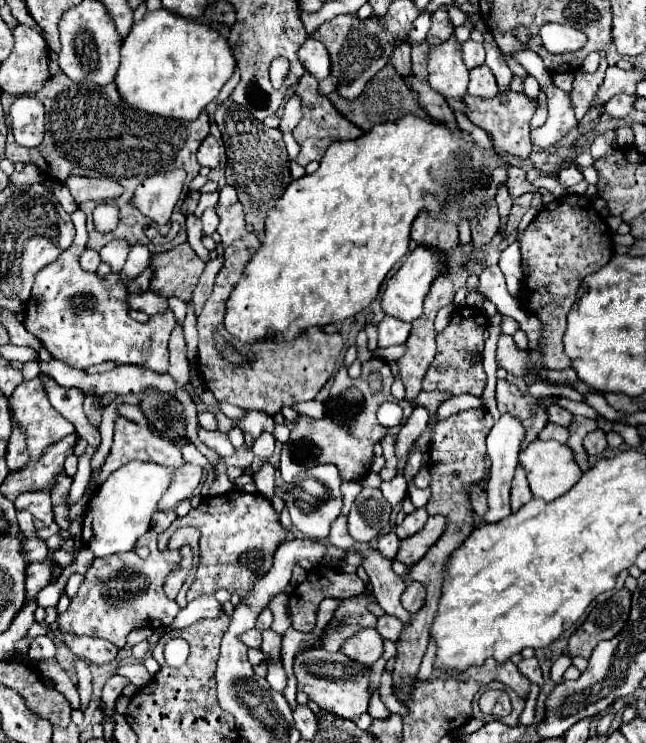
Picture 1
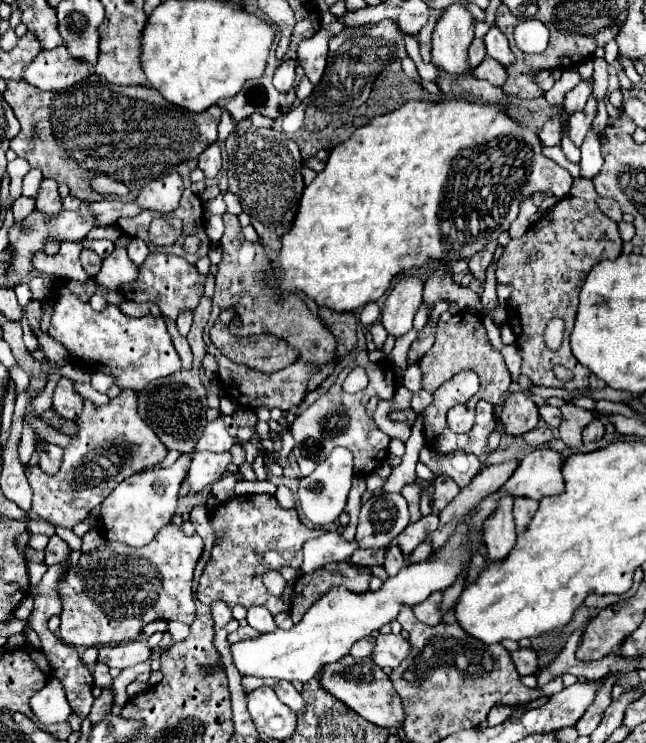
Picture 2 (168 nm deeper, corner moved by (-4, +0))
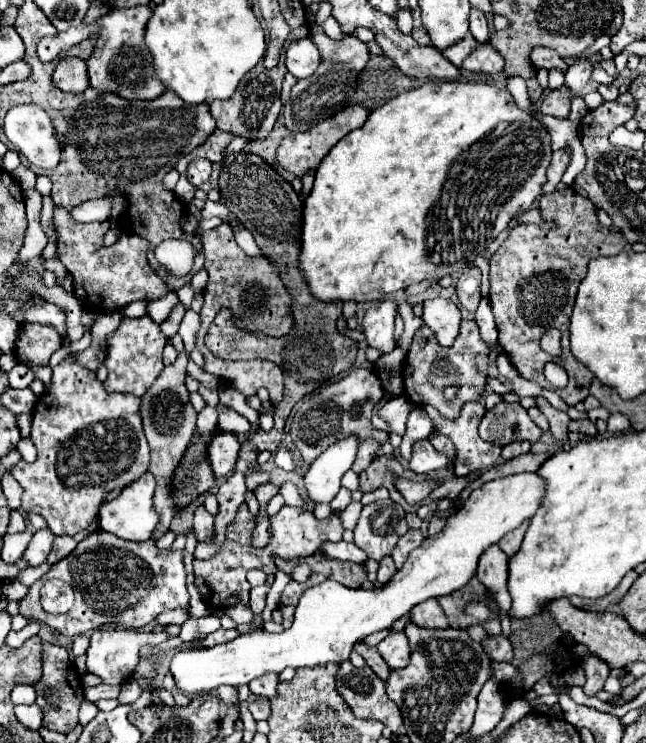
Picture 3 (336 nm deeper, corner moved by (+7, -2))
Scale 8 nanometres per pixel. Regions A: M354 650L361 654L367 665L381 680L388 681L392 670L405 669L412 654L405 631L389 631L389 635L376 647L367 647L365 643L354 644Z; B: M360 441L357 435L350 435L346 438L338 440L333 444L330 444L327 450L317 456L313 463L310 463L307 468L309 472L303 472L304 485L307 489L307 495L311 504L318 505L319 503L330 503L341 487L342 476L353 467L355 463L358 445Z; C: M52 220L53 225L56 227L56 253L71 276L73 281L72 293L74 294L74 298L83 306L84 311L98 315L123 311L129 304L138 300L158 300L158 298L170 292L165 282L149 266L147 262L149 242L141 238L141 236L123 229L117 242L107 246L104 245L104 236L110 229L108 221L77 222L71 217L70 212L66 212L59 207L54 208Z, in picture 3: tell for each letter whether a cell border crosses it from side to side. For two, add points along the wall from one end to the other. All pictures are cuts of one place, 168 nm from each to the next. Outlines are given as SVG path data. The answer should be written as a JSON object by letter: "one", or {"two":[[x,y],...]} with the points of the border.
{"A":{"two":[[376,647],[378,653],[392,669]]},"B":"one","C":"one"}

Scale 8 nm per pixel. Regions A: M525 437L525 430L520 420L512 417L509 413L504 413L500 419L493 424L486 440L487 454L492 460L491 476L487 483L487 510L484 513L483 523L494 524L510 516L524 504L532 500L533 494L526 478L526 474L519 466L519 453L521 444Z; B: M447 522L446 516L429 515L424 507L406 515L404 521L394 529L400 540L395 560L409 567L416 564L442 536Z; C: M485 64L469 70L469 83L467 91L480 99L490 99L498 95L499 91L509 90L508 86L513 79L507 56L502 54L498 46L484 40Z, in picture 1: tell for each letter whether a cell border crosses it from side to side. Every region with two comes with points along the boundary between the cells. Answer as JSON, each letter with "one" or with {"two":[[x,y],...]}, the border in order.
{"A":{"two":[[518,466],[515,468],[510,483],[509,500],[511,512]]},"B":{"two":[[429,515],[420,529],[400,541]]},"C":{"two":[[485,62],[492,72],[499,90]]}}

